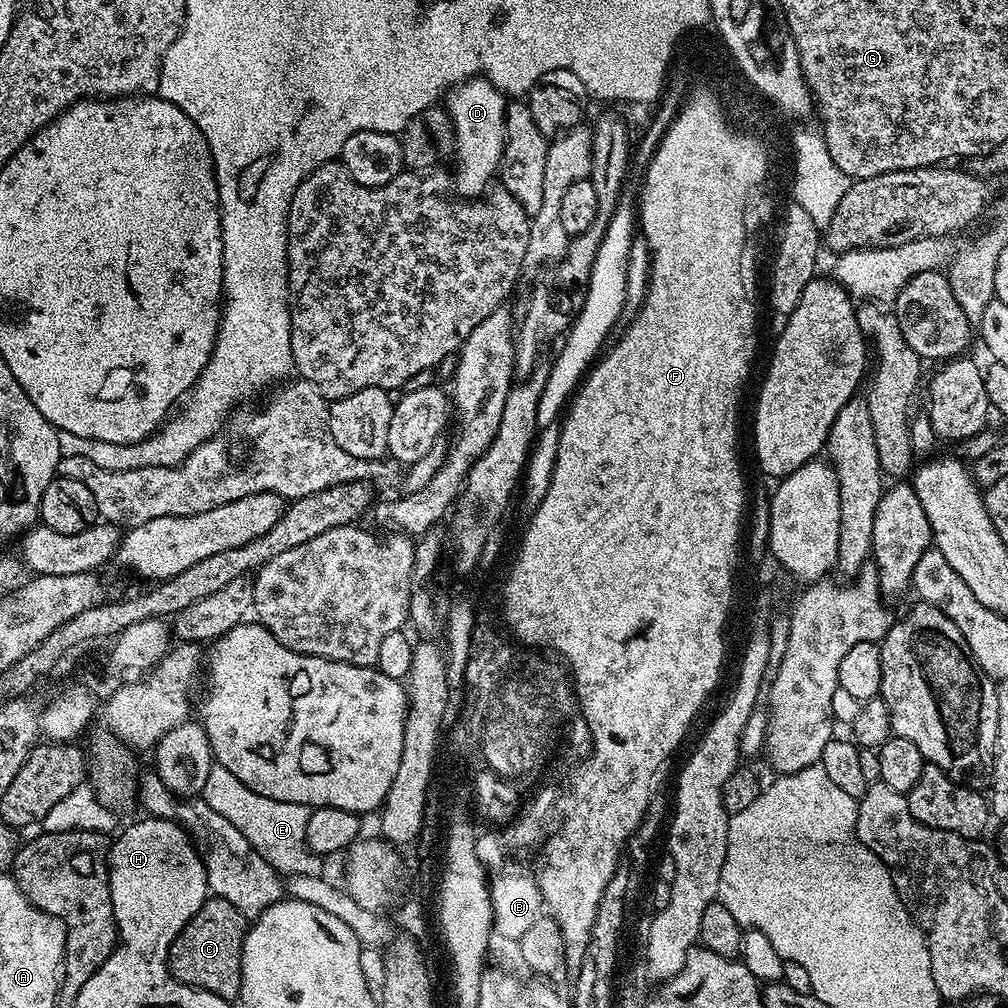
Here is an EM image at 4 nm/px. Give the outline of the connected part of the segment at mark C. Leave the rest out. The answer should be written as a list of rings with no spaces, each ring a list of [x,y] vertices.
[[[209,895],[198,914],[194,914],[174,938],[168,951],[168,973],[180,984],[235,1001],[242,986],[242,946],[249,927],[249,917],[243,916],[238,906],[230,906],[226,898]]]

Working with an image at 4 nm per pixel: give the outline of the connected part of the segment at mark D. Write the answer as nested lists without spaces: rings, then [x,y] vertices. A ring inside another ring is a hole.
[[[483,75],[474,76],[455,84],[446,93],[446,111],[456,135],[456,192],[460,198],[479,198],[489,191],[494,177],[500,171],[500,159],[504,153],[505,93],[485,80]]]

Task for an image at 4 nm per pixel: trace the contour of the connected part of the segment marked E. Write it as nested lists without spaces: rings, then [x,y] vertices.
[[[214,764],[208,775],[206,786],[202,789],[202,798],[213,810],[218,810],[222,818],[227,818],[270,862],[270,866],[285,877],[306,874],[307,876],[321,875],[325,870],[319,855],[308,848],[306,828],[310,809],[304,804],[294,802],[278,802],[274,798],[266,798],[262,794],[254,794],[250,786],[246,786],[231,774],[230,770]]]

